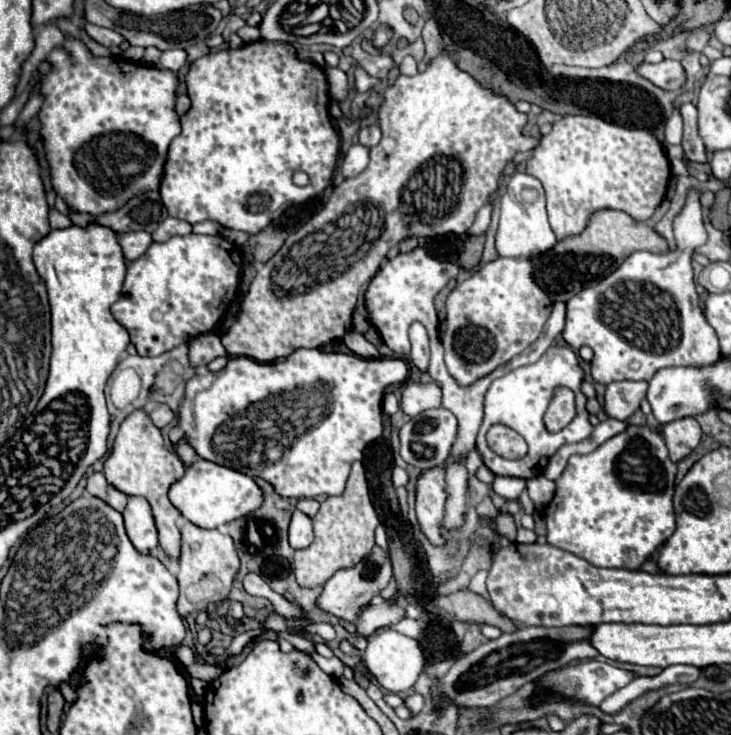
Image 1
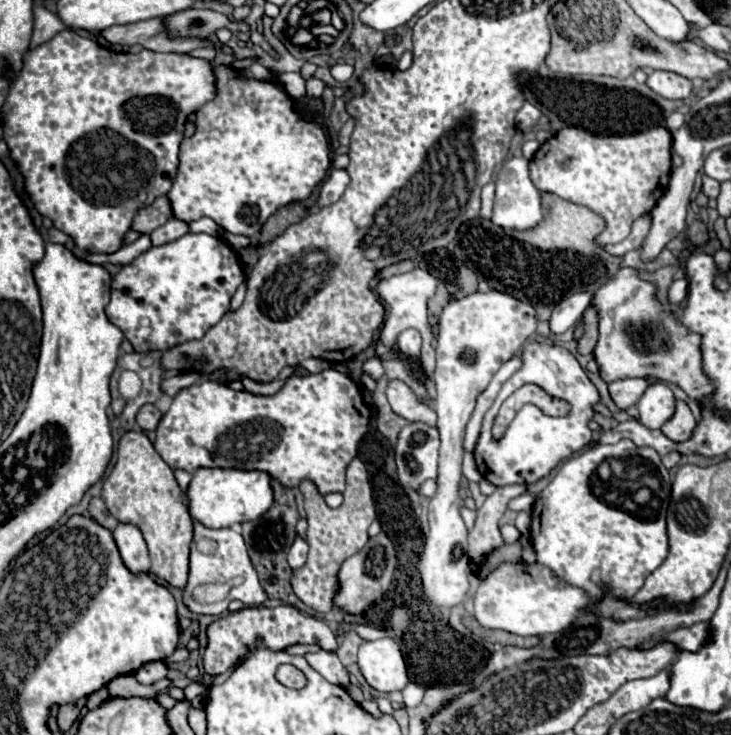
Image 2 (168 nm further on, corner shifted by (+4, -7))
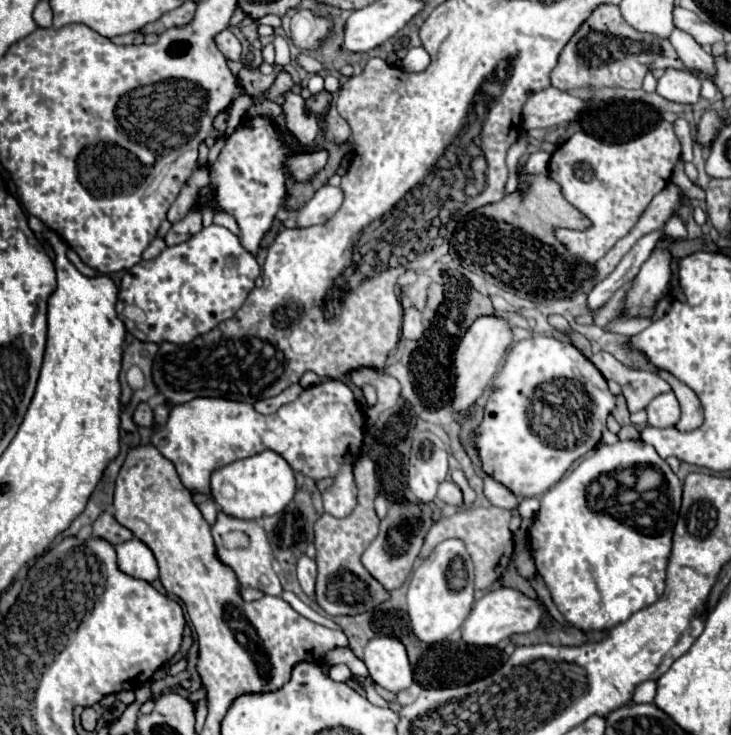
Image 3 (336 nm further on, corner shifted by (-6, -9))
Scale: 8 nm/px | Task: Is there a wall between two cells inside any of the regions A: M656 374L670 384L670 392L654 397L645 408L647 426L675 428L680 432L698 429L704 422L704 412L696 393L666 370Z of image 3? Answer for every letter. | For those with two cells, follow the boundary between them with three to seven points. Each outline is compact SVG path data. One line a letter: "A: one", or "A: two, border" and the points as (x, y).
A: two, border (671, 389), (680, 408), (680, 416), (674, 425), (675, 427)

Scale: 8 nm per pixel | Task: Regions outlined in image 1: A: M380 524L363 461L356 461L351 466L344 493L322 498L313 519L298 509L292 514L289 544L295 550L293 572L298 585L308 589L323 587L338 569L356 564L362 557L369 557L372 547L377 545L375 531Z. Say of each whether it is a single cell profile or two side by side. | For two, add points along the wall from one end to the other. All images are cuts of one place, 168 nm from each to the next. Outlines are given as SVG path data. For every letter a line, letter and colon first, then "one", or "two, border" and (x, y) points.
A: two, border (313, 519), (313, 538), (311, 542), (306, 547), (295, 550)

